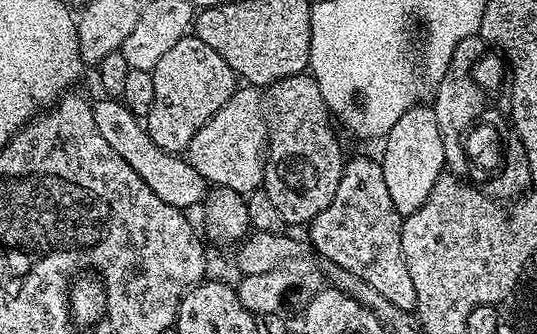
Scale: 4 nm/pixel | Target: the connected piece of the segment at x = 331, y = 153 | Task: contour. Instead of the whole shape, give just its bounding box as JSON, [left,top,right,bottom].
[263,76,346,227]

